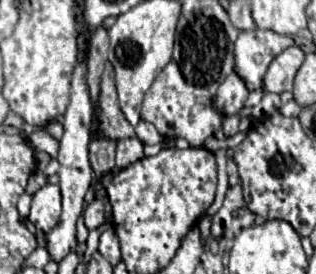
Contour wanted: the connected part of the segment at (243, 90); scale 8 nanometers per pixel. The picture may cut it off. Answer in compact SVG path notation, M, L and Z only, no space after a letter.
M233 72L231 76L227 76L227 80L223 80L219 92L215 92L215 108L219 108L219 114L225 118L235 116L243 108L247 94L249 90L245 82Z

